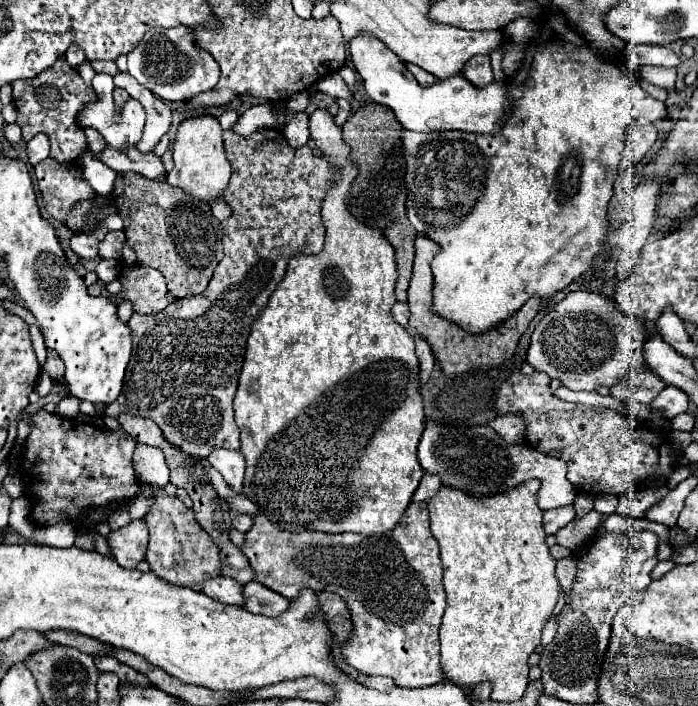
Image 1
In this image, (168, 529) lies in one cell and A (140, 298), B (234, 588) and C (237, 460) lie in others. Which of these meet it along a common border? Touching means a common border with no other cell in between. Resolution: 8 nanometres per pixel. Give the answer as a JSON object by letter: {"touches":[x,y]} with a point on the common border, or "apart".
{"A":"apart","B":{"touches":[207,579]},"C":"apart"}

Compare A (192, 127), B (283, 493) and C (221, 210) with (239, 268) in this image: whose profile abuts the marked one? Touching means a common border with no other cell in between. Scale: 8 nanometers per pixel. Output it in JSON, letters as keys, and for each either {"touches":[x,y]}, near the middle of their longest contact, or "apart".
{"A":{"touches":[228,161]},"B":{"touches":[275,288]},"C":{"touches":[229,206]}}

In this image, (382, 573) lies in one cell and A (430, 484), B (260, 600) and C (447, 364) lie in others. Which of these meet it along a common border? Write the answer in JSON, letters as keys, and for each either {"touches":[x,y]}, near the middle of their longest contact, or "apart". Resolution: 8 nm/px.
{"A":{"touches":[419,502]},"B":{"touches":[273,590]},"C":"apart"}

